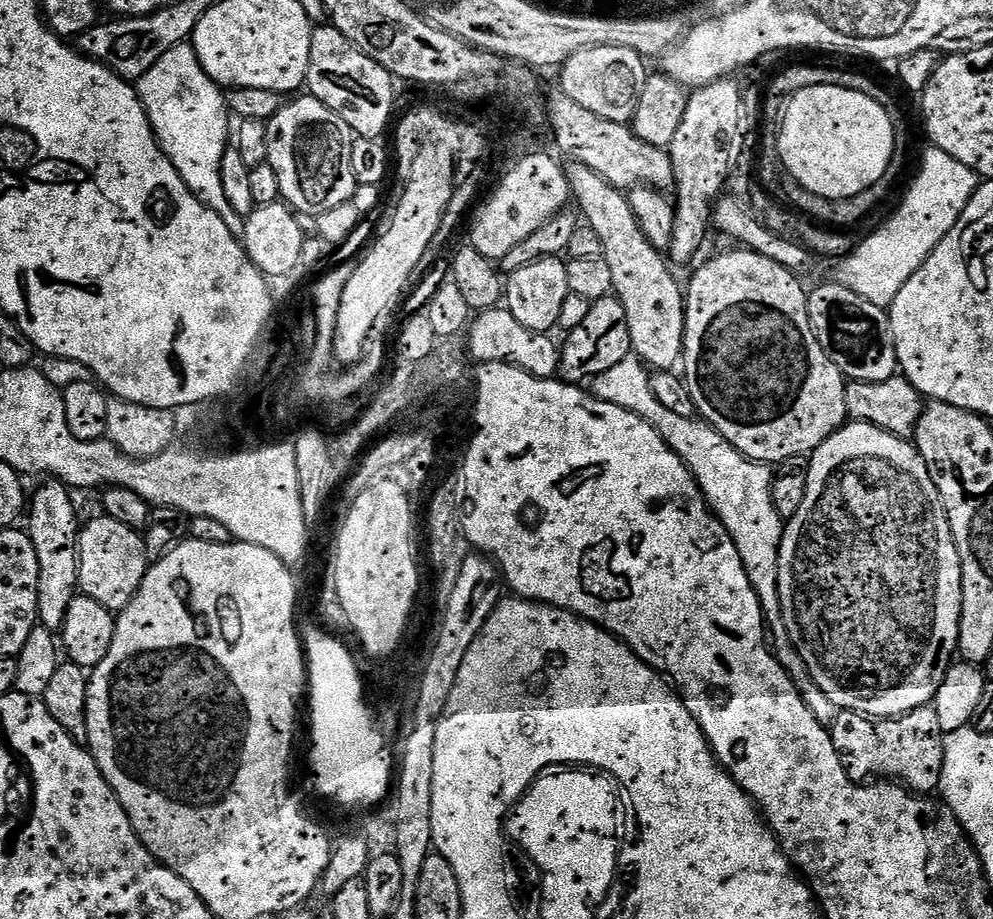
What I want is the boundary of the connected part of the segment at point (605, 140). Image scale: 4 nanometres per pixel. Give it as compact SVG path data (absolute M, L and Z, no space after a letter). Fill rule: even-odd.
M608 120L608 128L604 128L608 136L596 136L596 144L588 144L584 152L576 152L572 158L584 156L584 165L590 167L613 187L629 190L636 185L647 185L657 190L675 185L675 174L671 166L669 153L662 148L642 142L628 124L615 124Z

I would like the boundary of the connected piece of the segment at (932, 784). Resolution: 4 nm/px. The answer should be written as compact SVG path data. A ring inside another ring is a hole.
M925 706L905 712L903 716L891 718L869 718L860 712L840 711L836 721L830 725L832 741L836 753L850 779L857 782L868 782L873 778L887 778L907 786L916 794L932 794L940 787L940 775L944 769L944 737L942 726L938 726L938 714L935 707Z

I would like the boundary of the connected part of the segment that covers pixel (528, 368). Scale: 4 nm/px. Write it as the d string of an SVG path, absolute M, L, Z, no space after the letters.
M497 306L495 308L486 308L479 313L480 316L471 321L470 327L467 329L468 351L471 359L476 362L499 362L502 364L513 364L516 368L521 368L523 372L528 372L532 376L537 376L543 380L551 380L557 375L556 367L562 364L562 356L558 351L558 344L551 339L551 335L535 332L534 330L526 330L526 326L522 326L522 322L518 322L518 318L514 318L514 314L508 312L507 307Z

